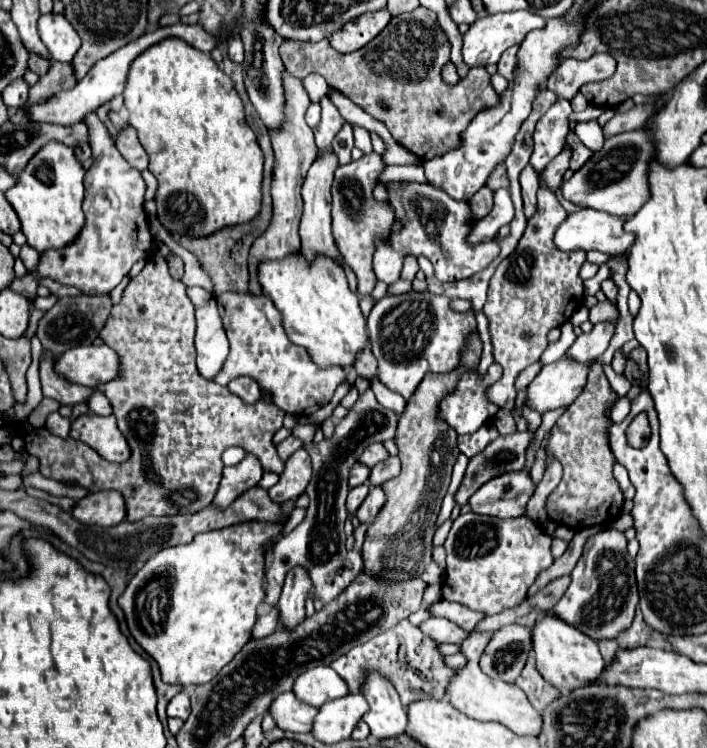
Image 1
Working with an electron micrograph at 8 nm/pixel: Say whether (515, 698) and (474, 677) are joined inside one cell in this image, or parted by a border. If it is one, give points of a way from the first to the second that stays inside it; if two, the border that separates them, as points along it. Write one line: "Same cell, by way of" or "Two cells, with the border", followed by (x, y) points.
Same cell, by way of (502, 694)

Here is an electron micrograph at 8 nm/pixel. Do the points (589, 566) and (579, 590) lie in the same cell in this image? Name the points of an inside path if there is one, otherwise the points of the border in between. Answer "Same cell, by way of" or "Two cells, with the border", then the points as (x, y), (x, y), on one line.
Same cell, by way of (584, 579), (575, 588)

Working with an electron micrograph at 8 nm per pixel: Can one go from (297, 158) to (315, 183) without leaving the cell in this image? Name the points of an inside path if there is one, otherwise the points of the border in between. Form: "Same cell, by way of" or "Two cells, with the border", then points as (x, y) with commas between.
Two cells, with the border (301, 253), (301, 238), (299, 235), (299, 225), (303, 216), (301, 189), (303, 189), (303, 183), (308, 170), (315, 162), (315, 159)

